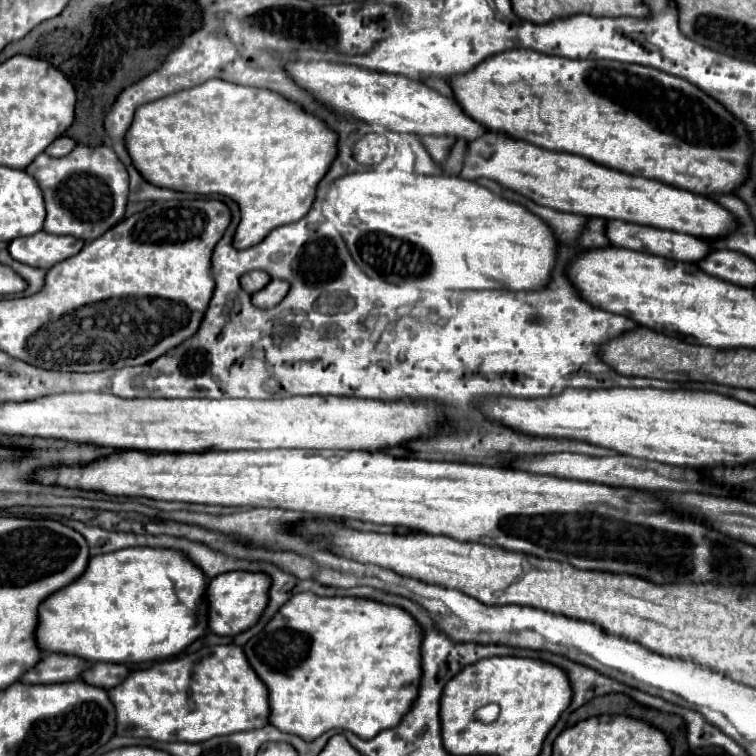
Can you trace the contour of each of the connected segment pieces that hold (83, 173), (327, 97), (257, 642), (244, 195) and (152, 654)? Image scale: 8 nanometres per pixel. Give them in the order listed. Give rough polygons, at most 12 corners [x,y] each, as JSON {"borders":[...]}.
{"borders":[[[78,145],[26,167],[46,233],[94,241],[124,217],[128,171]],[[292,61],[300,87],[376,133],[486,133],[420,81]],[[292,595],[244,645],[270,723],[370,739],[412,709],[402,607]],[[210,79],[126,133],[152,185],[228,195],[236,249],[310,211],[336,131]],[[182,551],[96,555],[40,605],[42,651],[168,659],[206,633]]]}

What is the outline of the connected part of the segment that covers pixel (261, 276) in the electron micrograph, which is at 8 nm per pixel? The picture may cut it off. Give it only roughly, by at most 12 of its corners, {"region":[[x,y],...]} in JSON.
{"region":[[250,271],[240,283],[248,293],[256,293],[270,281],[266,271]]}

